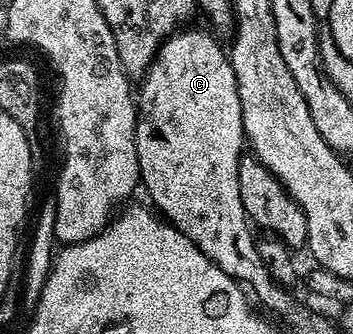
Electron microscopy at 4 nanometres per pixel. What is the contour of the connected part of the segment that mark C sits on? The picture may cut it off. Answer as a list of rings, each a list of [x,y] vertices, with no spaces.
[[[193,27],[178,31],[162,43],[156,60],[140,81],[137,157],[143,192],[145,188],[146,194],[153,199],[152,207],[168,223],[187,234],[187,238],[191,238],[191,242],[195,242],[195,246],[199,246],[199,250],[203,250],[203,254],[207,254],[219,270],[242,285],[254,284],[258,298],[267,307],[273,308],[284,302],[286,289],[277,284],[263,266],[257,240],[253,236],[254,229],[243,210],[243,198],[239,198],[239,166],[246,139],[235,70],[226,49],[221,49],[220,42],[212,36],[214,33],[200,32]]]

